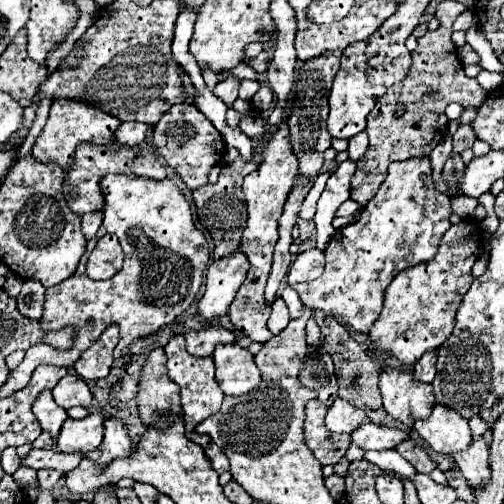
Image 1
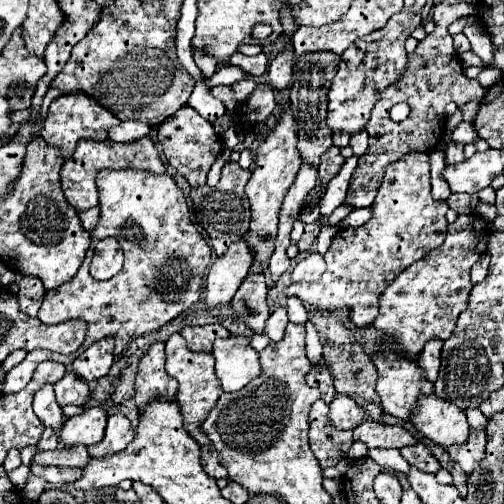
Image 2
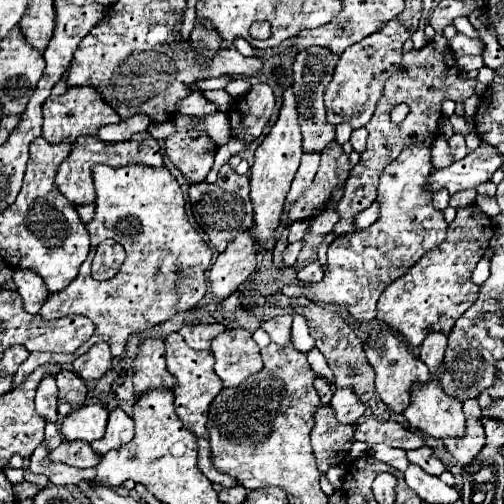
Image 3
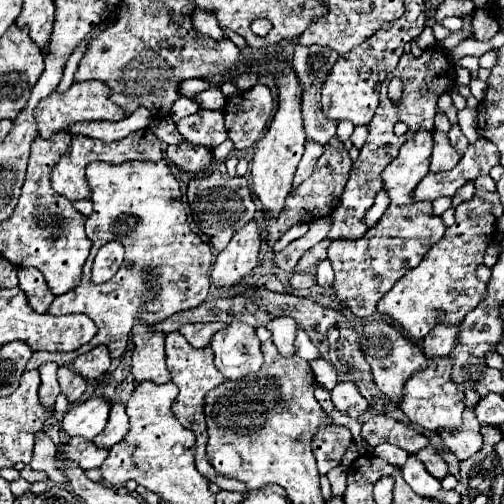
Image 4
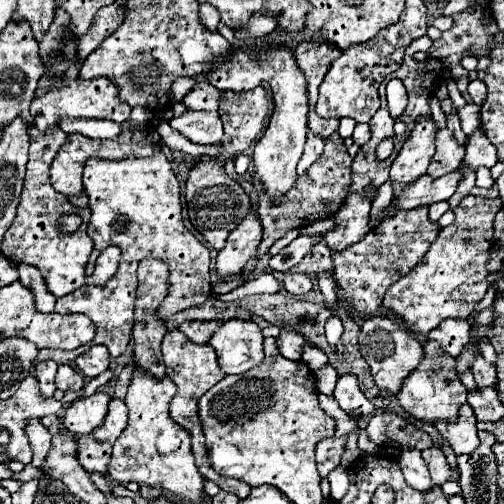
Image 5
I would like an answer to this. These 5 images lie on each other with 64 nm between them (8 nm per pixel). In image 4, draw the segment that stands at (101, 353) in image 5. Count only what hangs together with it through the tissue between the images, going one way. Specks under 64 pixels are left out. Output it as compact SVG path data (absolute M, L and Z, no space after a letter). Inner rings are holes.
M102 344L74 360L74 372L88 380L102 378L108 372L108 368L110 368L110 354L108 348Z

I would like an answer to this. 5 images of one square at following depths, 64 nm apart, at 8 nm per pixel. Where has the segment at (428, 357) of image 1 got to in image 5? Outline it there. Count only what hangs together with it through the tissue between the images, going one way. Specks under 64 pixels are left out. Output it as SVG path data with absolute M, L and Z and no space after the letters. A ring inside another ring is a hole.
M444 320L428 334L428 340L436 340L450 356L458 356L470 340L468 320Z

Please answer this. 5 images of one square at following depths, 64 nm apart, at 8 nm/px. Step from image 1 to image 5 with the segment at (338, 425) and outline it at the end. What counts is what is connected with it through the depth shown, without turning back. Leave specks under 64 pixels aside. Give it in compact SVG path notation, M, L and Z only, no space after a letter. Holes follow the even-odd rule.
M342 376L336 384L334 398L340 404L340 408L352 416L366 416L374 410L374 404L360 392L356 376Z

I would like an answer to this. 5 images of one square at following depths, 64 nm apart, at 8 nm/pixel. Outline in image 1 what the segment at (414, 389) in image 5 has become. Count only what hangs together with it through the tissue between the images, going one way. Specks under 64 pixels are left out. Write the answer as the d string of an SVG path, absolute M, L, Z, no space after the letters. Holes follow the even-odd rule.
M438 404L428 420L418 420L414 424L414 430L436 454L444 456L462 452L472 442L468 420L464 420L458 412Z

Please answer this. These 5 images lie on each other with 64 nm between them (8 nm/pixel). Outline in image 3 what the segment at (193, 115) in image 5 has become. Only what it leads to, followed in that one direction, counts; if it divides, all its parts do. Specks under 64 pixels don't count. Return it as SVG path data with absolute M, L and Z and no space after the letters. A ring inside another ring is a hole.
M216 112L212 116L198 118L198 132L206 132L218 146L226 144L232 136L230 124L228 124L228 114L226 112Z

